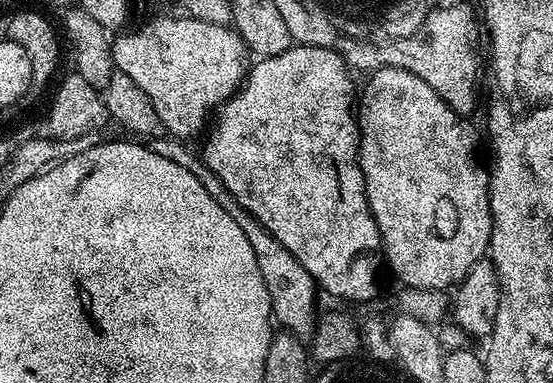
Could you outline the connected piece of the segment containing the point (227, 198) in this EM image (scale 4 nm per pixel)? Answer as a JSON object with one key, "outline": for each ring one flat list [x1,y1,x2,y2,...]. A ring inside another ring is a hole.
{"outline":[[163,136,161,138,153,138,150,148,158,155,163,155,166,159,173,160,180,167,185,167,205,188,214,199,221,204,224,211,229,212,230,217,234,219,238,227,246,234,246,239,250,241,250,247,254,250,256,260,258,260,259,270,262,272,263,281,267,285,267,291,271,295,272,314,275,322,284,328,287,332,295,333,297,336,305,336,309,334,316,323,316,293,318,287,308,271,290,251,286,251,279,243,278,239,274,239,272,235,264,227,260,221,254,219,252,215,238,203,236,199,225,187,225,184,218,179,218,175,214,171,210,171,206,167,203,158,188,149,183,140,179,138,170,138]]}

